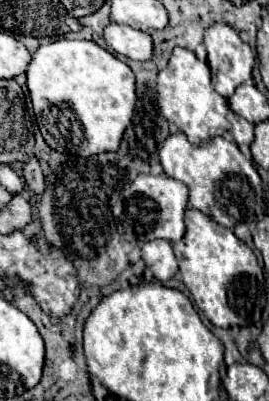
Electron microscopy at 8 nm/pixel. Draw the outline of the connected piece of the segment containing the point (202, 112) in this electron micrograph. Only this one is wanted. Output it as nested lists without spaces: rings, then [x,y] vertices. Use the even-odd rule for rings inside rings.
[[[179,46],[173,48],[167,68],[159,72],[157,92],[159,92],[161,114],[169,122],[173,122],[179,130],[183,130],[189,142],[199,144],[203,140],[223,136],[229,130],[229,122],[225,118],[229,112],[227,100],[213,90],[207,62],[199,60],[191,50]]]

